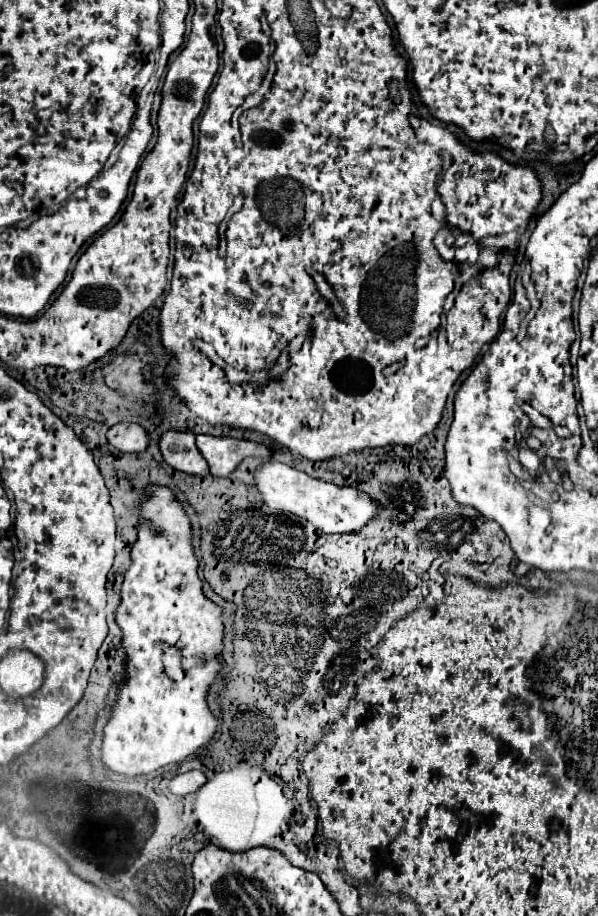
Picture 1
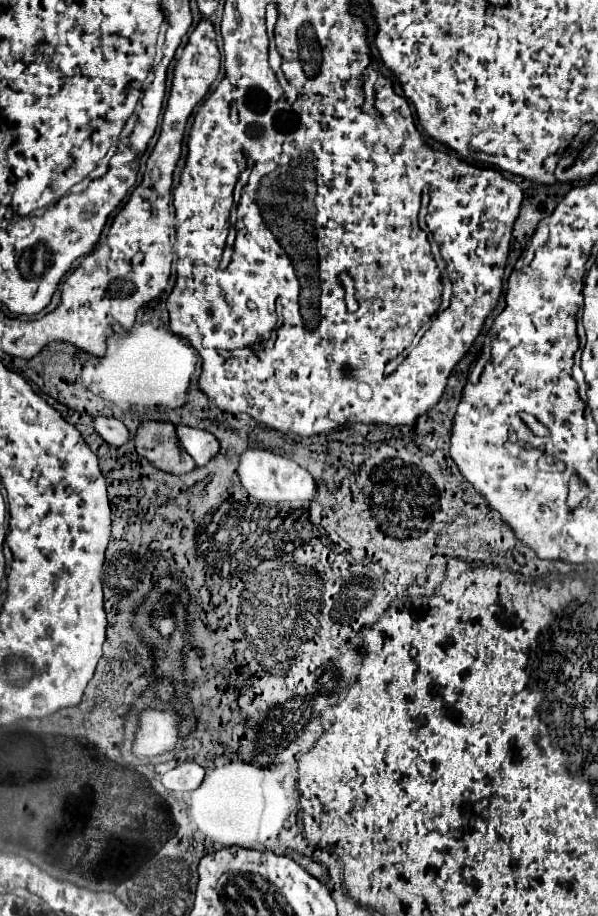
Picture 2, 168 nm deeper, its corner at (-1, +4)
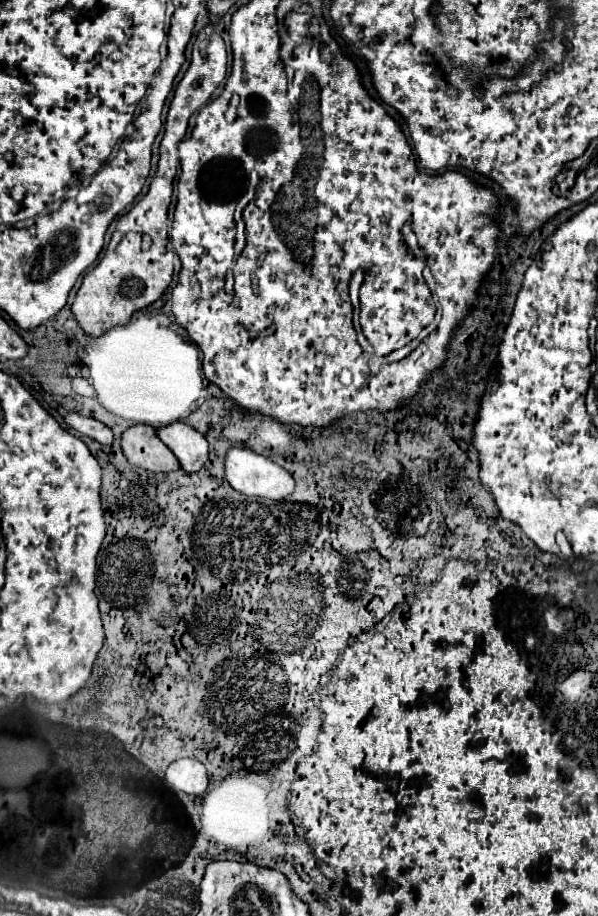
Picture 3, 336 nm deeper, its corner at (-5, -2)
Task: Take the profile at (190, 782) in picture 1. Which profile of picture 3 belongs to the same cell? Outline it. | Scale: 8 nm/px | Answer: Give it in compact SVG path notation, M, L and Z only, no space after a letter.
M177 759L167 769L167 785L181 789L189 795L203 795L207 789L205 765L197 759Z

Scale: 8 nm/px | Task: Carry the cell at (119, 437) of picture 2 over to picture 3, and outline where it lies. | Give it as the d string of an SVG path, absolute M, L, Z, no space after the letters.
M73 413L63 415L63 419L65 419L65 423L71 429L79 431L81 435L87 435L87 437L103 443L103 445L111 445L113 443L113 431L107 425L103 425L101 421L97 421L97 419L81 417L81 415L73 415Z

